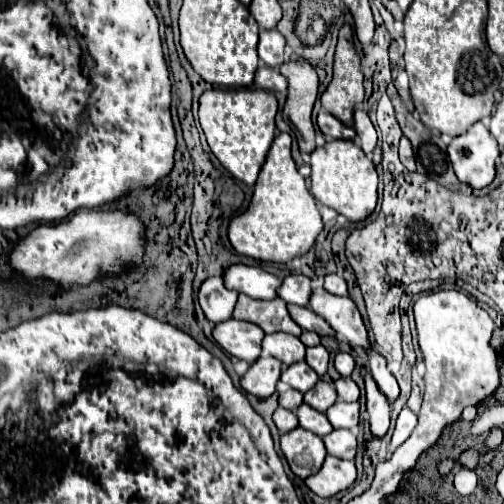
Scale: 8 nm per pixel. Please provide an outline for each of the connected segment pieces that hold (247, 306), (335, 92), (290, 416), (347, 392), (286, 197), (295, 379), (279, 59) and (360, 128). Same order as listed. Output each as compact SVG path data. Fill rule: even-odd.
M239 295L235 311L233 311L233 319L251 321L251 323L259 325L265 333L285 331L295 337L301 335L301 327L297 327L297 323L293 323L285 301L279 297L269 299L269 301L259 301L259 299L251 299L247 295Z
M343 25L335 51L333 79L321 95L321 103L339 121L353 125L355 103L361 103L363 95L363 75L359 71L359 55L353 47L353 29Z
M277 407L277 411L273 413L273 421L275 421L275 425L277 425L277 429L279 429L281 435L287 433L287 431L291 431L291 429L295 429L299 425L299 419L295 417L295 413L287 411L283 407Z
M337 379L335 381L335 387L337 387L337 395L339 399L343 401L359 401L359 387L353 379Z
M279 133L267 153L267 161L255 183L249 207L245 213L233 217L227 227L229 243L245 257L269 263L287 263L293 257L305 255L315 245L315 237L321 231L323 221L317 203L305 187L305 179L299 175L291 157L291 137L287 133Z
M299 361L299 363L293 363L293 365L283 369L281 381L287 383L289 387L293 387L293 389L305 393L305 391L309 391L319 381L319 377L305 361Z
M259 28L259 58L269 67L279 67L285 61L283 55L285 49L285 37L279 35L277 29Z
M355 111L355 131L357 131L357 143L361 145L363 153L371 157L375 145L377 145L377 131L365 111Z

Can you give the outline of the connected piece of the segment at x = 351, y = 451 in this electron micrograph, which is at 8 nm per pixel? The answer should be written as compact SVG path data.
M333 429L329 435L321 437L329 455L337 459L353 459L357 451L357 439L347 429Z

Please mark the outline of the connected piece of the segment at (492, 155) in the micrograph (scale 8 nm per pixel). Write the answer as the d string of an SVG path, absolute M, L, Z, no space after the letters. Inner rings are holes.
M481 121L471 125L467 133L455 137L447 147L447 155L457 179L465 185L483 189L495 179L499 145Z

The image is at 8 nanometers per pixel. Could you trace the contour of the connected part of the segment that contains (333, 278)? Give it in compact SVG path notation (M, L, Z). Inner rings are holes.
M325 275L325 289L333 295L347 295L347 283L339 275Z

